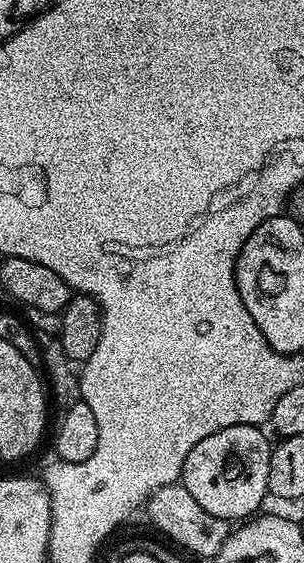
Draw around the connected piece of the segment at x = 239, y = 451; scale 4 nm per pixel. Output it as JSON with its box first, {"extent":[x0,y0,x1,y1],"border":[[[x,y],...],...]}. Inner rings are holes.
{"extent":[181,426,273,524],"border":[[[257,426],[221,428],[221,432],[205,436],[205,440],[185,456],[181,485],[193,500],[197,500],[197,504],[201,504],[201,508],[205,508],[205,512],[209,512],[209,516],[235,524],[258,515],[264,509],[263,501],[269,498],[269,460],[273,442],[263,432]]]}

